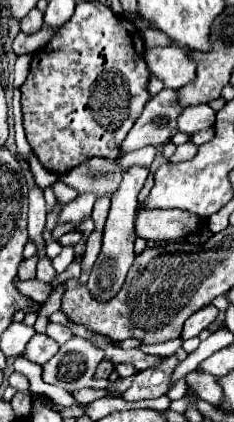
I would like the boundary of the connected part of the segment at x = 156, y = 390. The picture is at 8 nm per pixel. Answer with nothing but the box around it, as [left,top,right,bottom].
[123,357,179,401]

